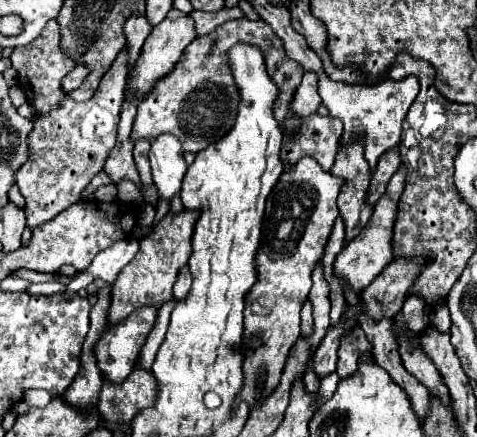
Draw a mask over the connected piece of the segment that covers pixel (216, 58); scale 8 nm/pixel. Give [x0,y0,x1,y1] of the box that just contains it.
[132,17,304,153]

